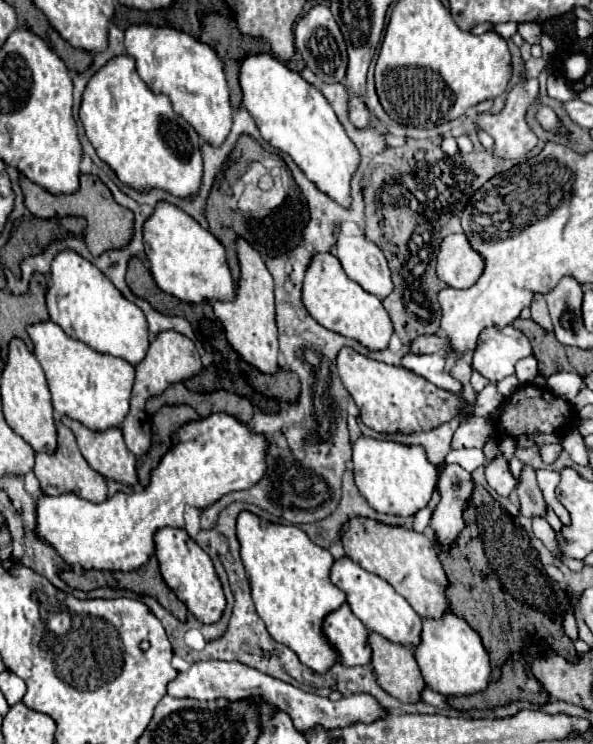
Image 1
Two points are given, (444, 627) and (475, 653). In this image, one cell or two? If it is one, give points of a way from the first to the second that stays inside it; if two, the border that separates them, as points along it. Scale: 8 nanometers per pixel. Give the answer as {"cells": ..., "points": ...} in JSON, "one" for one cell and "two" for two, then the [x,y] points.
{"cells":"one","points":[[460,637]]}

